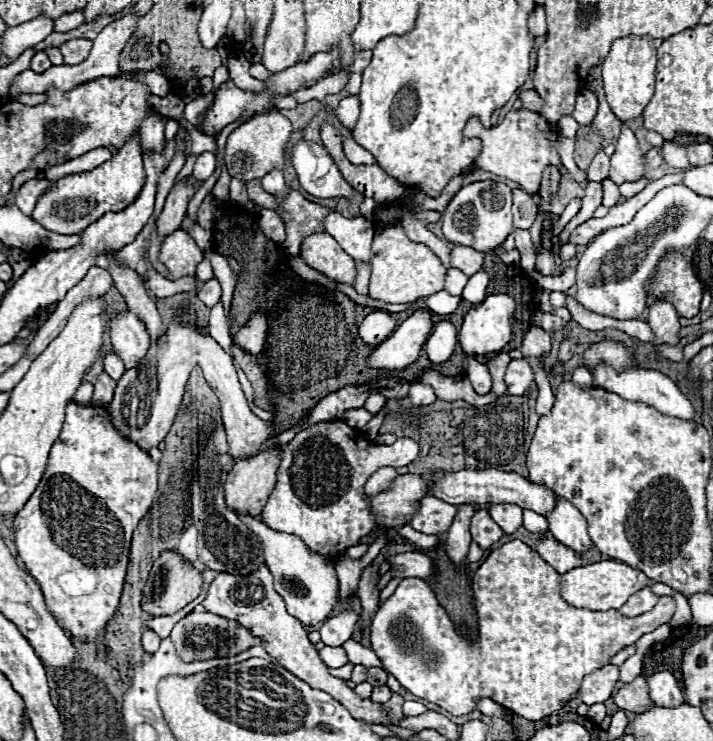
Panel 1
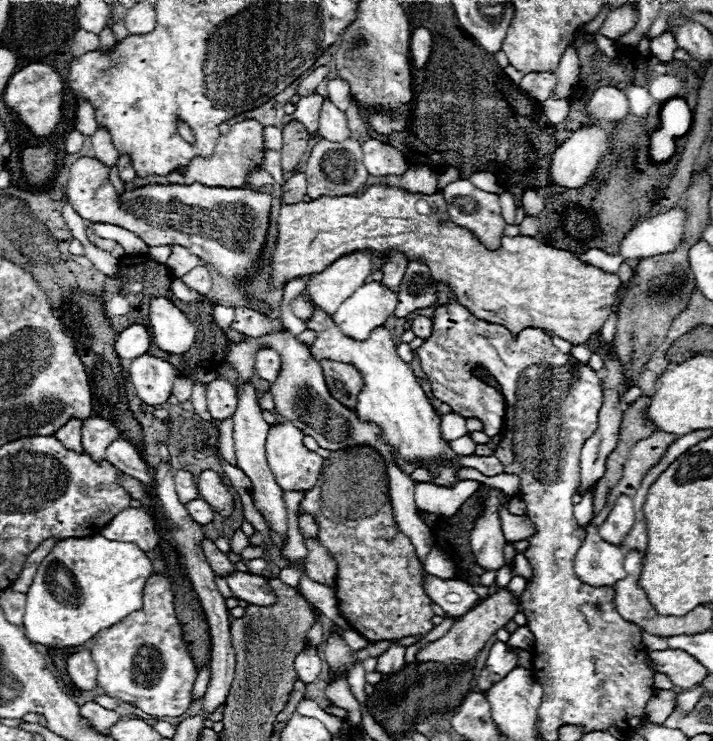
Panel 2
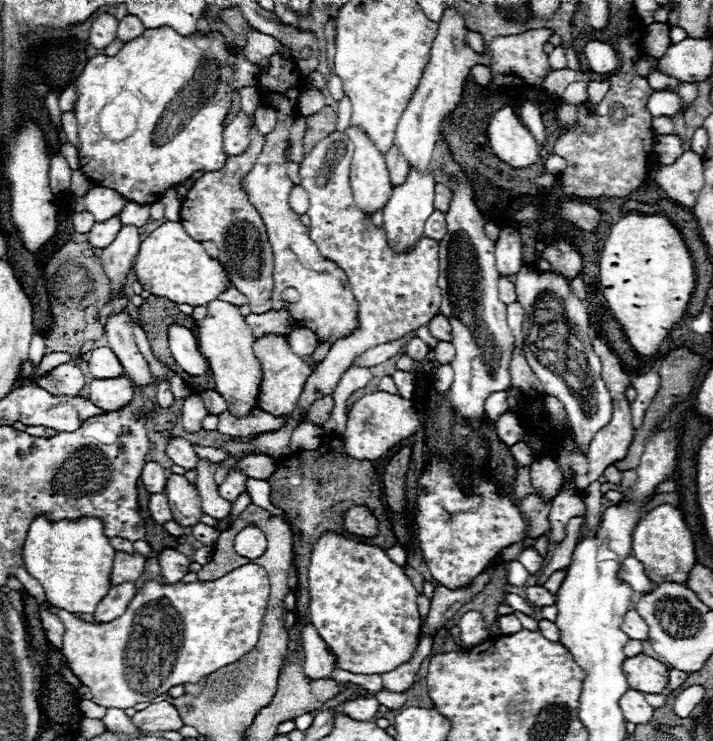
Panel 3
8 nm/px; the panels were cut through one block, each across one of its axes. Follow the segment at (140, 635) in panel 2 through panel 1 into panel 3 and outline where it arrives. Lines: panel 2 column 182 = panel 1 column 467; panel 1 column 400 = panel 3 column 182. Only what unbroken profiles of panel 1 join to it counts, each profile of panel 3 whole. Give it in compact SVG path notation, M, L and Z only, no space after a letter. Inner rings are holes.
M246 564L214 582L160 584L158 580L146 580L126 612L106 624L90 624L58 608L52 608L52 612L64 624L60 652L78 680L90 688L92 702L104 708L132 708L140 702L152 702L178 684L198 684L208 674L250 652L258 642L268 594L266 570L258 564Z

